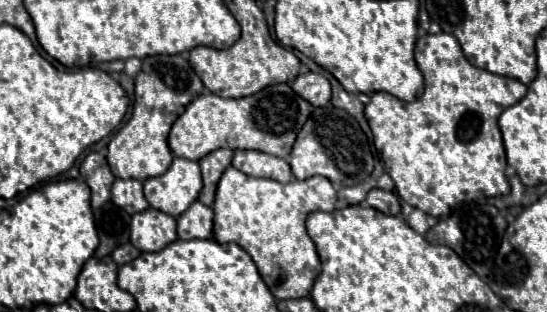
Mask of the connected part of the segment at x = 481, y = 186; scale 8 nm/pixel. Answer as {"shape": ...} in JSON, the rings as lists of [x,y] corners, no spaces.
{"shape":[[[426,34],[416,42],[416,62],[424,74],[426,86],[424,94],[414,102],[402,102],[388,94],[372,94],[366,106],[366,118],[374,134],[374,146],[378,150],[384,170],[392,176],[396,190],[402,200],[410,206],[430,214],[444,216],[456,204],[464,200],[474,200],[478,196],[506,196],[510,194],[510,184],[506,180],[506,152],[502,144],[502,134],[498,128],[498,116],[504,108],[516,104],[526,96],[526,86],[514,78],[498,76],[482,68],[474,68],[462,54],[458,40],[452,34]]]}

